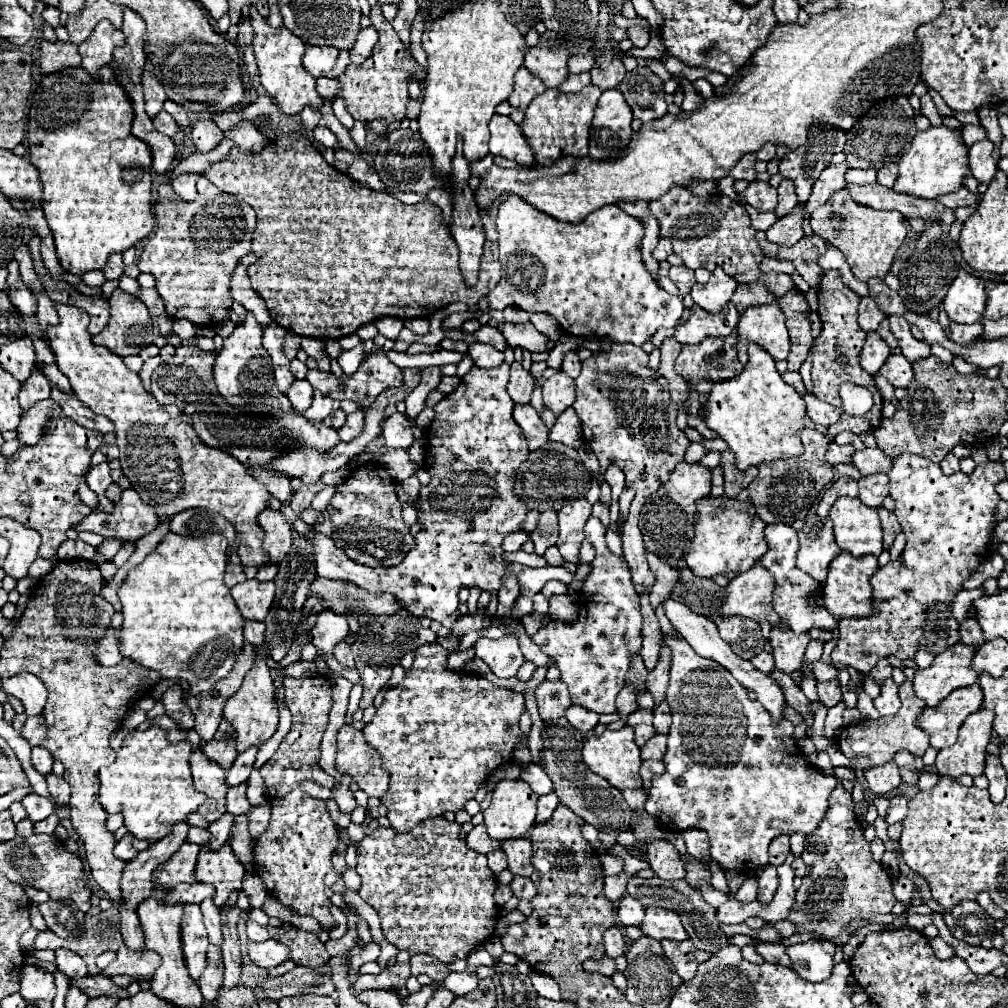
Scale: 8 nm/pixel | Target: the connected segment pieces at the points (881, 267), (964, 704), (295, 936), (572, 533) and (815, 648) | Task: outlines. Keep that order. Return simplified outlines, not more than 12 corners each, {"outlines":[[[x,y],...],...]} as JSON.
{"outlines":[[[836,192],[810,216],[862,282],[884,278],[906,218]],[[978,684],[924,708],[916,726],[930,746],[956,742],[962,722],[982,706]],[[292,928],[278,942],[296,966],[322,966],[326,946],[310,932]],[[568,502],[560,512],[558,550],[566,562],[580,562],[584,524],[592,504]],[[810,640],[805,652],[804,676],[812,673],[814,660],[820,660],[824,640]]]}

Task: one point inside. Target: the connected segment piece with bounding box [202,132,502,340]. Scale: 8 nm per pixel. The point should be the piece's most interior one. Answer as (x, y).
(332, 255)

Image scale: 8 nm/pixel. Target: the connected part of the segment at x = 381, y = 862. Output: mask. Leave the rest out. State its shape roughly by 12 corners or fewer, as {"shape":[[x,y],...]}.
{"shape":[[442,816],[358,846],[386,940],[440,962],[496,930],[496,876]]}

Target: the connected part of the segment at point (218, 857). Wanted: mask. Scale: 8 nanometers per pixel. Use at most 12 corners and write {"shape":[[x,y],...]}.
{"shape":[[230,846],[198,854],[194,876],[226,904],[242,888],[244,866]]}

